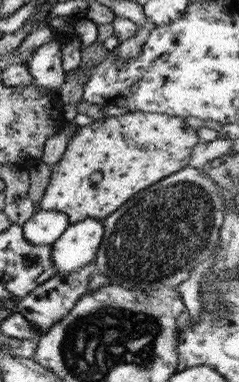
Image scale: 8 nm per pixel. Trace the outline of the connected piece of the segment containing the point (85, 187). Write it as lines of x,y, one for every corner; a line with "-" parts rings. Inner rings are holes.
141,111
103,117
79,127
67,141
61,160
52,164
39,208
66,214
69,225
86,218
102,219
135,192
187,166
191,149
198,143
196,132
182,118
-
93,172
101,172
99,182
89,180

